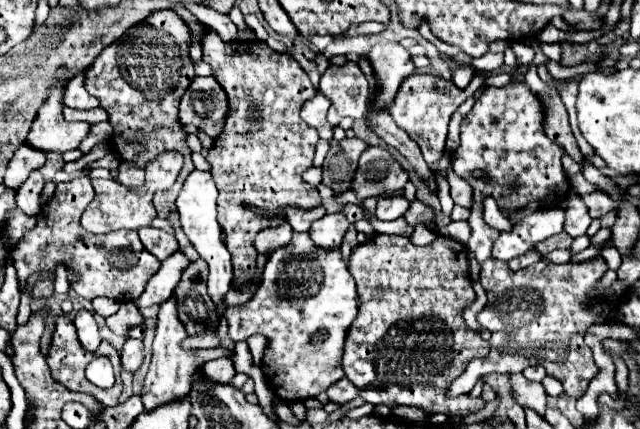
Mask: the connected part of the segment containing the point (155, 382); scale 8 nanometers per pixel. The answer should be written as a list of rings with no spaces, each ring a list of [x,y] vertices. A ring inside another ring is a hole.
[[[172,294],[166,302],[160,304],[158,312],[158,326],[156,326],[156,336],[154,336],[154,356],[150,370],[144,380],[142,388],[142,400],[146,412],[152,410],[154,406],[172,402],[172,398],[184,398],[190,392],[190,380],[198,366],[202,366],[208,360],[214,360],[218,356],[230,357],[230,352],[224,352],[222,348],[212,348],[212,350],[186,350],[182,342],[186,340],[186,328],[178,318],[178,306],[176,306],[176,294]]]

